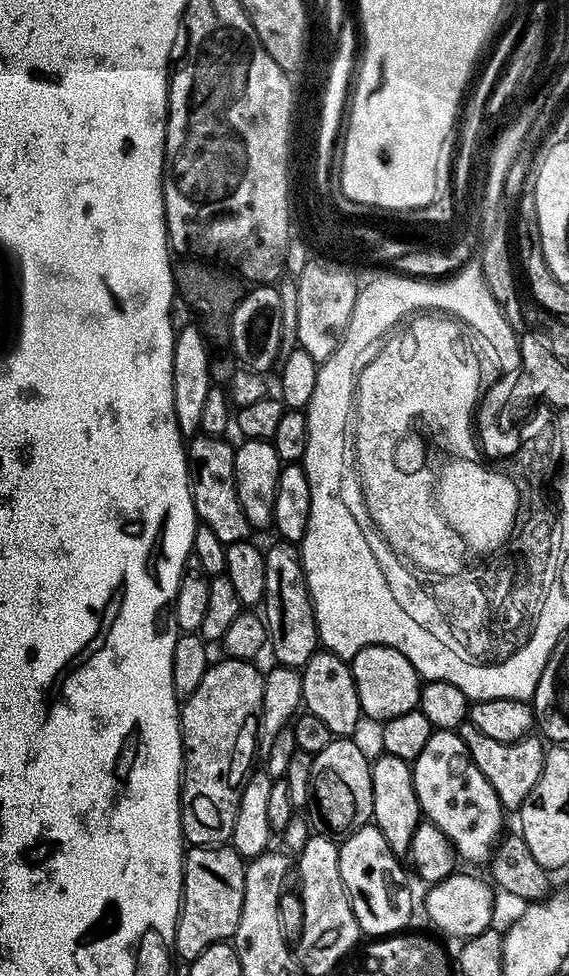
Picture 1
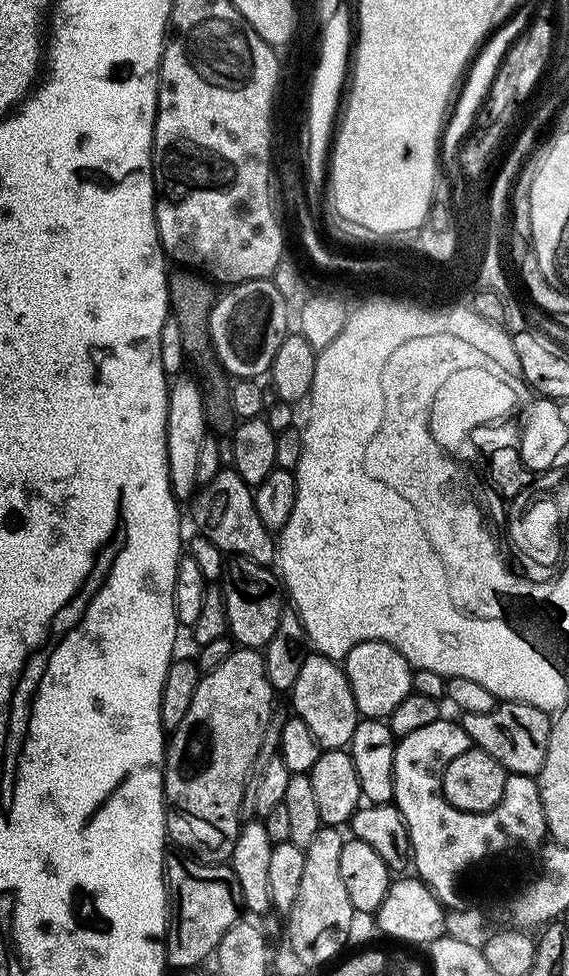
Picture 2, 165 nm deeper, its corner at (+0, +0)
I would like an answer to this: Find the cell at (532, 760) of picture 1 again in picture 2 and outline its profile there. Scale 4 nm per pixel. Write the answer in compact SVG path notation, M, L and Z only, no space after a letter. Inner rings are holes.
M518 702L501 703L490 714L463 715L461 726L471 737L473 745L498 760L505 769L518 776L539 777L549 750L552 718L547 712Z

